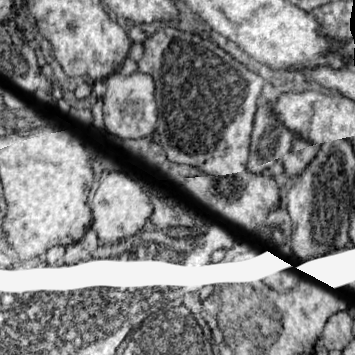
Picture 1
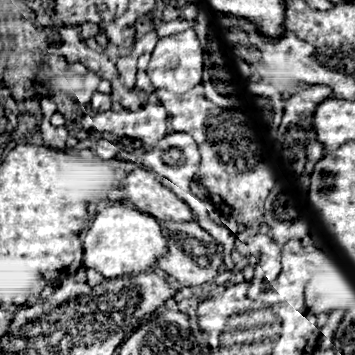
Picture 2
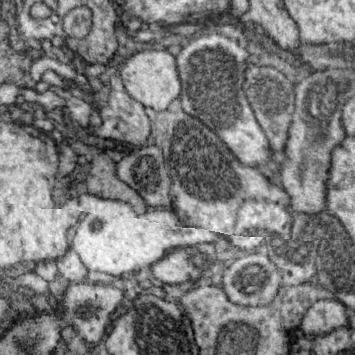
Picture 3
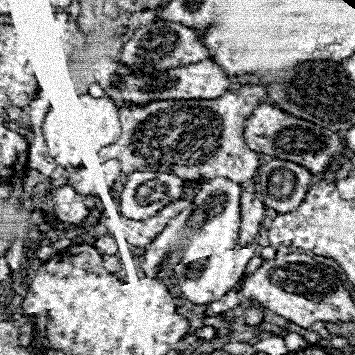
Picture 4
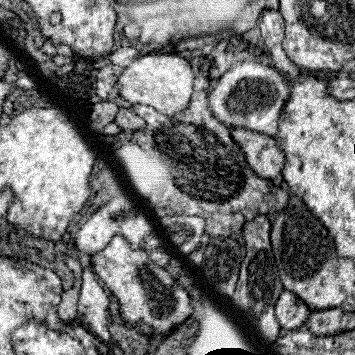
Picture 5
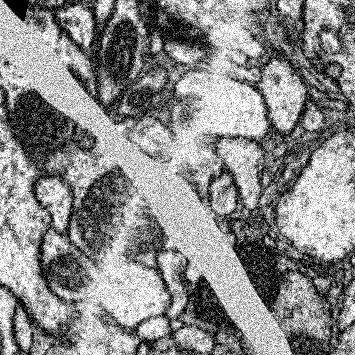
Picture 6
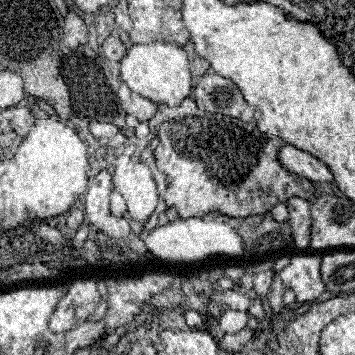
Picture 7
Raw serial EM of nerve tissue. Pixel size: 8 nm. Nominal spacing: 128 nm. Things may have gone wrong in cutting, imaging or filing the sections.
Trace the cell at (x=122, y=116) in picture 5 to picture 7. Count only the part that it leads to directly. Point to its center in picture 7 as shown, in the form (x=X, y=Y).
(x=133, y=104)

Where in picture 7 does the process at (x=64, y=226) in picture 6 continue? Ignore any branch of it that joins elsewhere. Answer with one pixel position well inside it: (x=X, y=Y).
(x=306, y=165)

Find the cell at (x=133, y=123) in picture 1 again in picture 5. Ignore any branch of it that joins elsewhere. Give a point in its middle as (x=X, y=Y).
(x=158, y=81)

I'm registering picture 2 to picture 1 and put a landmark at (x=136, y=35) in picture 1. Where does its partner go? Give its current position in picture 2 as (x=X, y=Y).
(x=176, y=5)

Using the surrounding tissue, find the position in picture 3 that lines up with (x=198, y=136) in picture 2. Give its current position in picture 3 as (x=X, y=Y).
(x=171, y=159)

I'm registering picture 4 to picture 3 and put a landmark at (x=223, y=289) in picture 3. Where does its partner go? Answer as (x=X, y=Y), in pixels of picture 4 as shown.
(x=282, y=214)

